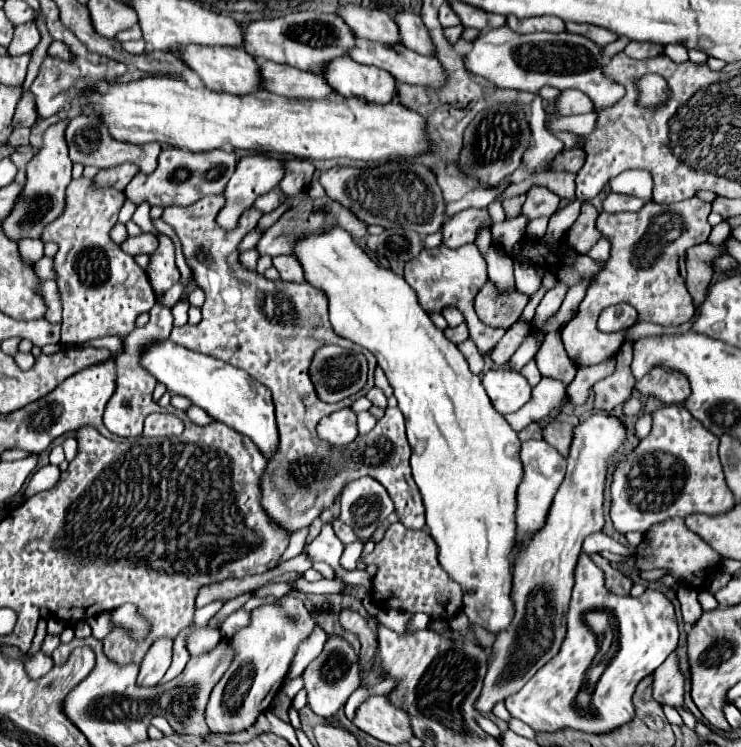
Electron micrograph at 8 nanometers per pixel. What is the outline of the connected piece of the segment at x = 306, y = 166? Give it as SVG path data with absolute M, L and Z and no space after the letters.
M287 158L287 174L279 184L281 192L285 192L285 196L291 196L291 198L299 196L309 186L313 172L315 172L315 166L309 160Z

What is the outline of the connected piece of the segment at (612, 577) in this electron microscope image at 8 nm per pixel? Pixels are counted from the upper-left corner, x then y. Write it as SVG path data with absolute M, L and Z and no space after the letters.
M591 554L591 558L593 558L593 562L605 572L605 586L607 586L607 590L609 592L613 592L613 594L617 594L617 596L627 596L629 594L629 590L631 590L631 580L627 578L627 576L623 576L619 570L615 570L607 560L603 560L601 556L597 556L597 554Z

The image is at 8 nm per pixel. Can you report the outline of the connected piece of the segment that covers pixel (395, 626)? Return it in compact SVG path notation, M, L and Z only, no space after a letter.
M389 610L389 612L381 612L379 614L379 622L385 624L387 628L391 628L393 632L397 634L405 634L407 632L407 622L409 622L411 614L405 614L405 612L399 612L399 610Z

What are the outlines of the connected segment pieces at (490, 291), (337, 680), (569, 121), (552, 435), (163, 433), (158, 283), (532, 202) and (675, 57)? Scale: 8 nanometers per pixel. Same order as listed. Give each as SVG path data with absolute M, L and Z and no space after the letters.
M489 280L489 282L485 282L483 290L477 294L475 312L477 312L479 320L489 326L511 328L517 322L517 318L521 316L525 304L527 304L525 294L519 294L519 290L501 292Z
M329 636L323 646L323 652L303 670L303 688L307 692L307 706L313 708L317 716L323 718L335 716L345 706L351 692L359 688L359 670L361 666L357 664L357 656L351 644L341 636Z
M589 112L589 114L579 114L579 116L561 116L557 118L555 122L551 122L547 126L547 130L551 134L557 134L557 132L569 132L569 134L577 134L577 136L585 136L585 134L591 134L593 132L593 124L595 124L595 114Z
M551 420L545 428L543 428L543 438L545 442L549 442L555 450L559 450L559 454L563 458L567 458L571 440L573 440L573 426L569 422L561 422L561 420Z
M152 413L144 422L143 437L168 438L179 436L184 430L183 422L173 414Z
M159 234L157 238L159 238L159 246L151 254L151 260L147 264L147 276L149 276L151 288L156 295L159 295L169 290L179 280L181 274L175 266L173 242L163 234Z
M533 186L529 192L527 192L527 200L525 204L521 206L521 212L519 216L525 216L527 222L531 222L533 218L541 218L541 216L553 216L559 208L559 196L553 194L551 190L547 188L541 188L541 186Z
M675 44L675 46L665 46L665 54L673 60L673 62L685 62L687 60L687 48Z

